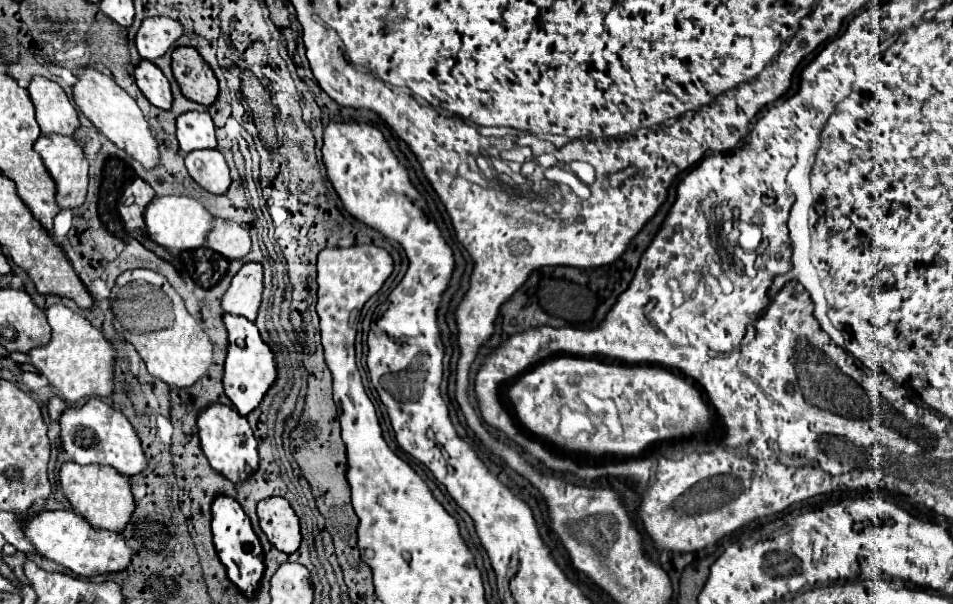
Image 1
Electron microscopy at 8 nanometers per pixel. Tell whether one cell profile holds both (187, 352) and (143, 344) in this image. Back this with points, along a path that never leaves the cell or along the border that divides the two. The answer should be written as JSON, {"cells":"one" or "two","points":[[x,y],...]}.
{"cells":"one","points":[[165,349]]}

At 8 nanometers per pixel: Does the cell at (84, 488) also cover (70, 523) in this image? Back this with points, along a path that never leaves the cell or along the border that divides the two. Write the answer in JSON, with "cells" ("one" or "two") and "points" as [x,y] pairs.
{"cells":"two","points":[[69,507],[73,509],[75,513],[78,513],[80,514],[80,516],[83,516],[88,521],[88,524],[92,526],[92,528],[122,533]]}

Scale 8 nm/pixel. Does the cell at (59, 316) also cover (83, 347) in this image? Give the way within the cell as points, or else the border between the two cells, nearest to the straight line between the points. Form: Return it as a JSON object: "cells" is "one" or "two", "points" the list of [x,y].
{"cells":"one","points":[[71,332]]}

